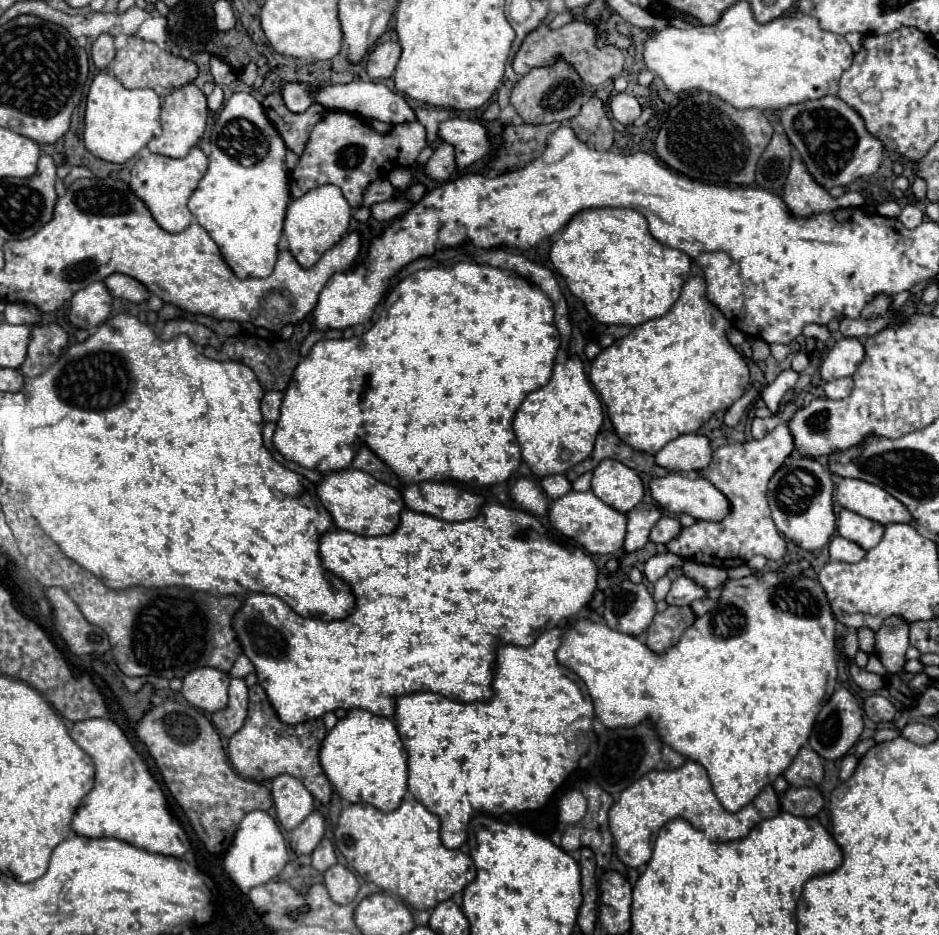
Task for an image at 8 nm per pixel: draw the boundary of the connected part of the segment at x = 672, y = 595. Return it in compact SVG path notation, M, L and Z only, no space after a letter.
M683 574L673 582L665 600L667 604L675 604L675 606L689 606L693 600L699 600L705 596L707 596L707 590Z

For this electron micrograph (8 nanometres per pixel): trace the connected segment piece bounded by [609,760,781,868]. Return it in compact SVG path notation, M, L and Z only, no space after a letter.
M687 760L677 770L651 770L641 780L623 790L619 802L609 810L609 828L615 838L617 858L625 866L639 868L645 866L647 860L651 860L655 836L659 834L659 828L669 820L687 820L693 828L703 830L711 842L731 842L743 840L743 836L749 836L751 828L759 824L759 820L767 820L767 816L779 816L779 812L779 798L773 786L765 786L753 802L749 802L735 814L723 810L711 790L705 768L693 760Z

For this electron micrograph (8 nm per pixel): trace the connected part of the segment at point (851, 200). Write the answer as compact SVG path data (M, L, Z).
M799 158L791 162L791 172L781 196L787 208L795 212L795 216L811 216L811 212L831 212L831 208L859 208L865 204L865 198L859 192L851 190L847 190L847 194L843 194L841 198L831 198L829 192L813 180Z

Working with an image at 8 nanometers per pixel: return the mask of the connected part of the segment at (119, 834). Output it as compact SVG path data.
M109 718L75 722L71 738L95 762L95 786L75 812L71 828L85 838L117 838L153 854L181 858L189 850L189 838L167 806L159 784L149 774L141 756L133 750L123 730Z

